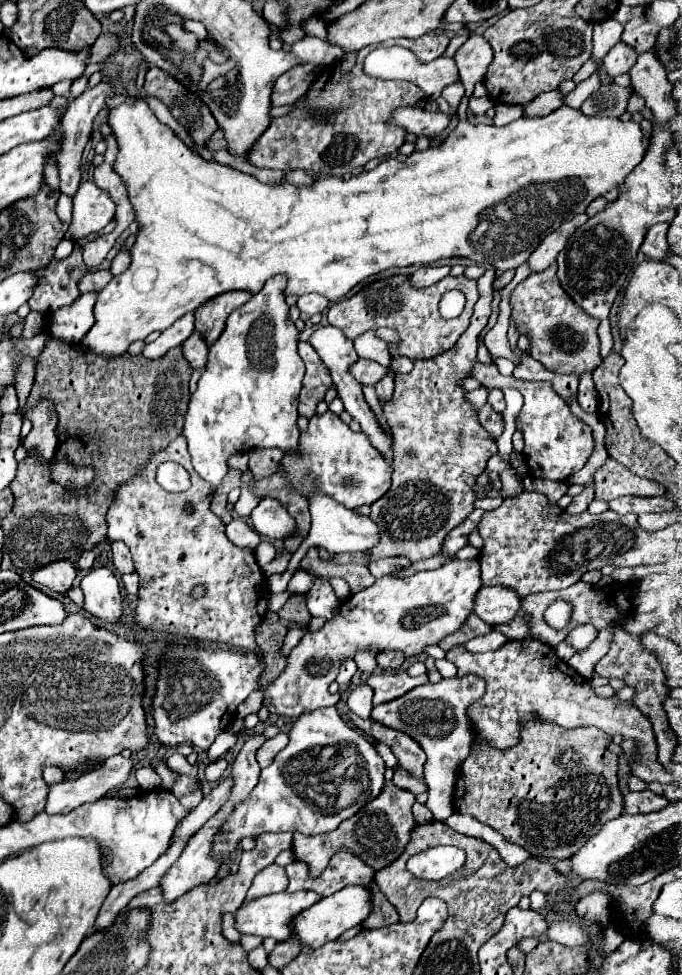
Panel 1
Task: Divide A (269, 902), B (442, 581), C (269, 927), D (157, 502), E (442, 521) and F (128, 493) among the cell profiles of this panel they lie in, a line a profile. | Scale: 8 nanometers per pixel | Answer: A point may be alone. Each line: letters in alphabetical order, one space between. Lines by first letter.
A C
B
D F
E

